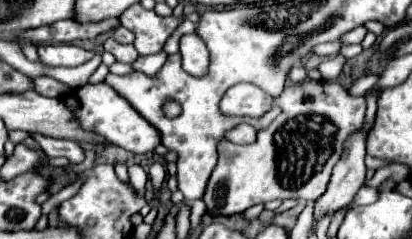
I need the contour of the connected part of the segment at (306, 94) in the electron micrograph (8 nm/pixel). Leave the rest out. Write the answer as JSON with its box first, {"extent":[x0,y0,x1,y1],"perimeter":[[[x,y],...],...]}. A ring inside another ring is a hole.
{"extent":[204,81,366,215],"perimeter":[[[302,81],[286,87],[280,97],[282,113],[266,127],[260,129],[254,143],[238,145],[228,139],[218,143],[218,165],[210,175],[210,183],[204,193],[204,203],[214,215],[236,215],[244,213],[248,207],[258,203],[268,203],[274,199],[320,199],[328,187],[334,163],[342,155],[342,145],[350,133],[362,127],[366,101],[364,97],[354,97],[346,87],[334,81]]]}

